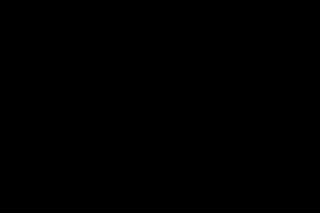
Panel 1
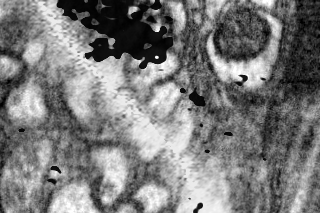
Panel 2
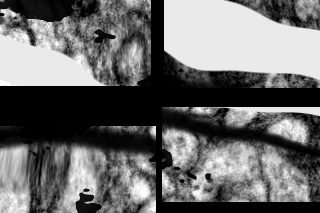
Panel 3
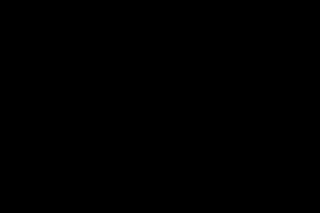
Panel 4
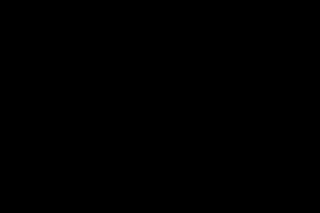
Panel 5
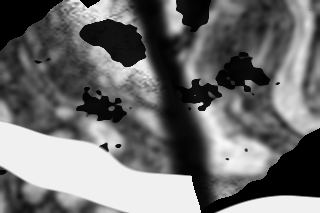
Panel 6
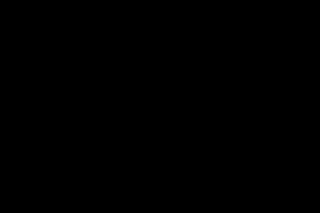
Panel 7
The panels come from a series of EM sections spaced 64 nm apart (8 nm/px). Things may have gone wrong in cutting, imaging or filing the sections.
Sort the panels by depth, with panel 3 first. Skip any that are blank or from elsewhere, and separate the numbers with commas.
3, 2, 6

